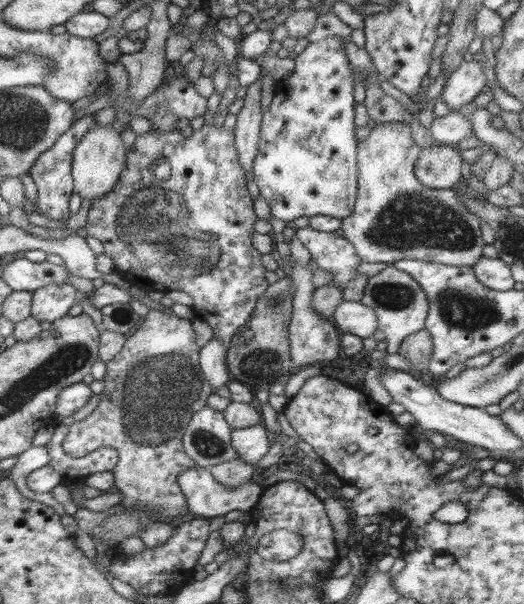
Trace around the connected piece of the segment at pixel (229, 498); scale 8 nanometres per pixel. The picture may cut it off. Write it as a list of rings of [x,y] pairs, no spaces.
[[[198,466],[180,472],[176,476],[176,483],[178,483],[180,491],[182,491],[186,499],[188,512],[193,517],[220,517],[233,509],[249,513],[256,505],[258,499],[260,499],[262,492],[258,483],[251,483],[250,481],[240,485],[240,487],[234,487],[234,489],[228,487],[228,485],[222,485],[222,483],[218,483],[212,477],[211,472],[207,468]]]

